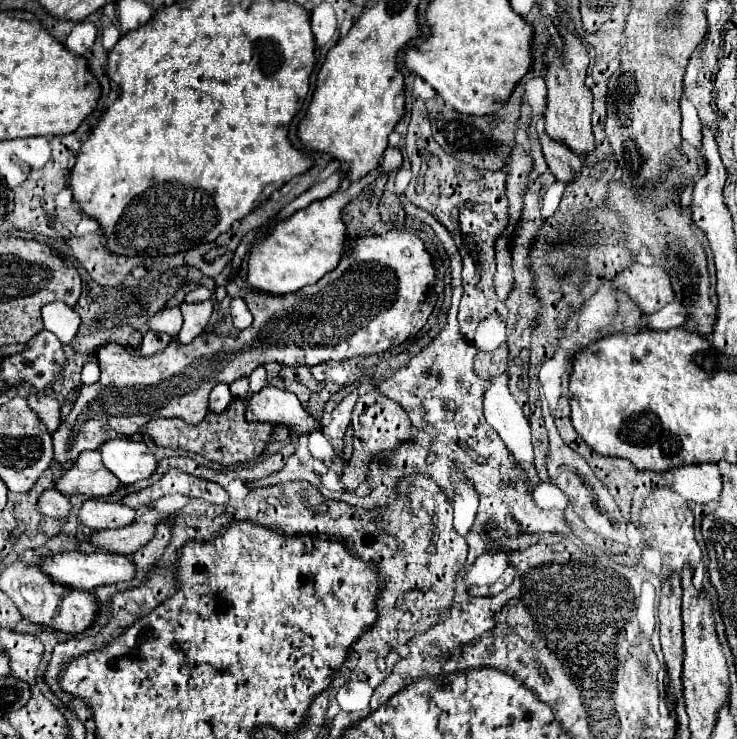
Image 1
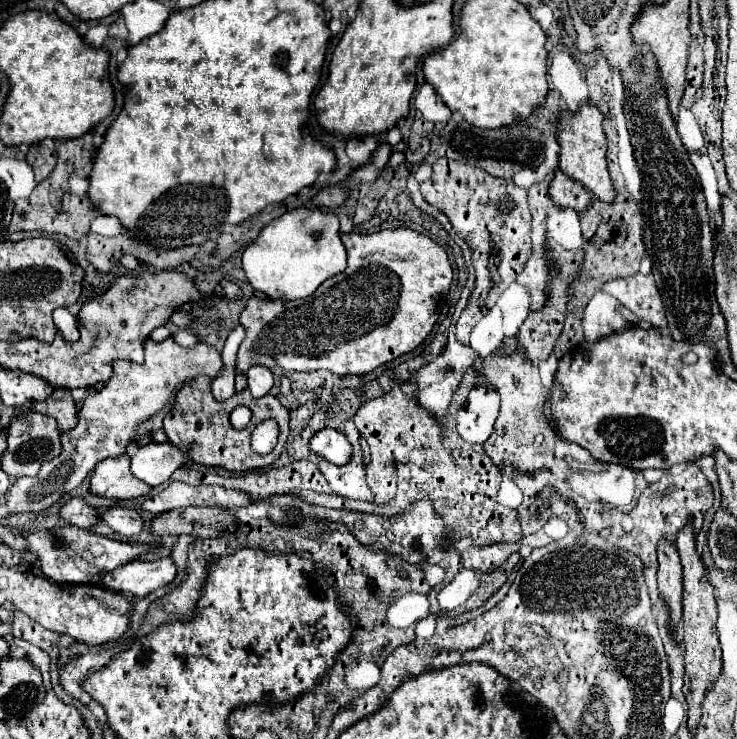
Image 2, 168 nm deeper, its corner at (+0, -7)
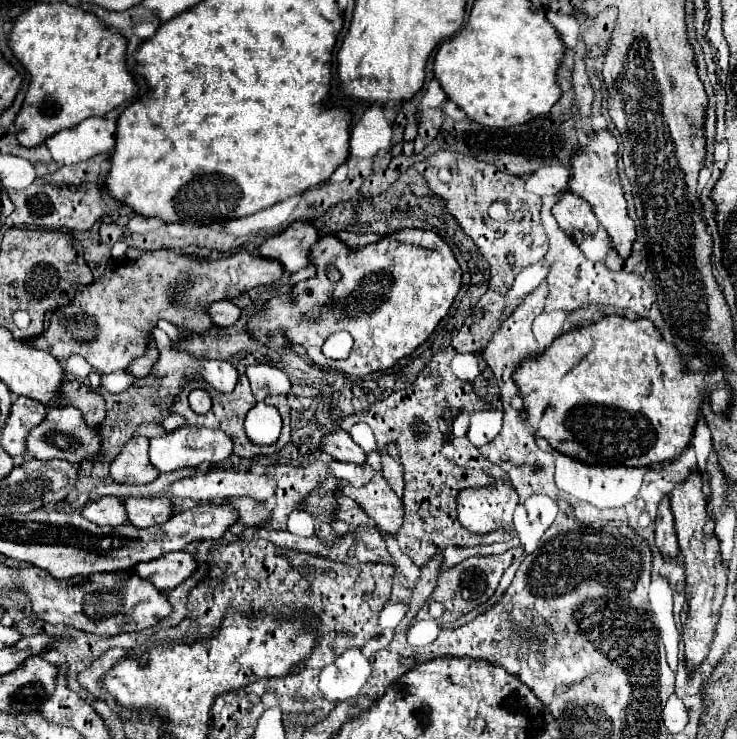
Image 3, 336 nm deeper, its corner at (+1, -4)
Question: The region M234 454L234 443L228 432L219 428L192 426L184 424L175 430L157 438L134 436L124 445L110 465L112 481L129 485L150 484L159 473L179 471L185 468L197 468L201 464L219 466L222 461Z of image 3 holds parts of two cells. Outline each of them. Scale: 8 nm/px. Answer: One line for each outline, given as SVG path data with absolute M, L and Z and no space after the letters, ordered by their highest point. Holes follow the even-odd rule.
M184 424L164 436L150 439L149 457L151 464L159 472L167 473L179 471L185 468L197 468L201 464L212 464L219 466L222 461L229 459L234 454L234 443L228 432L219 428L209 428L203 426L192 426Z
M134 436L124 445L110 465L112 481L129 485L150 484L159 476L159 470L151 464L150 440Z

